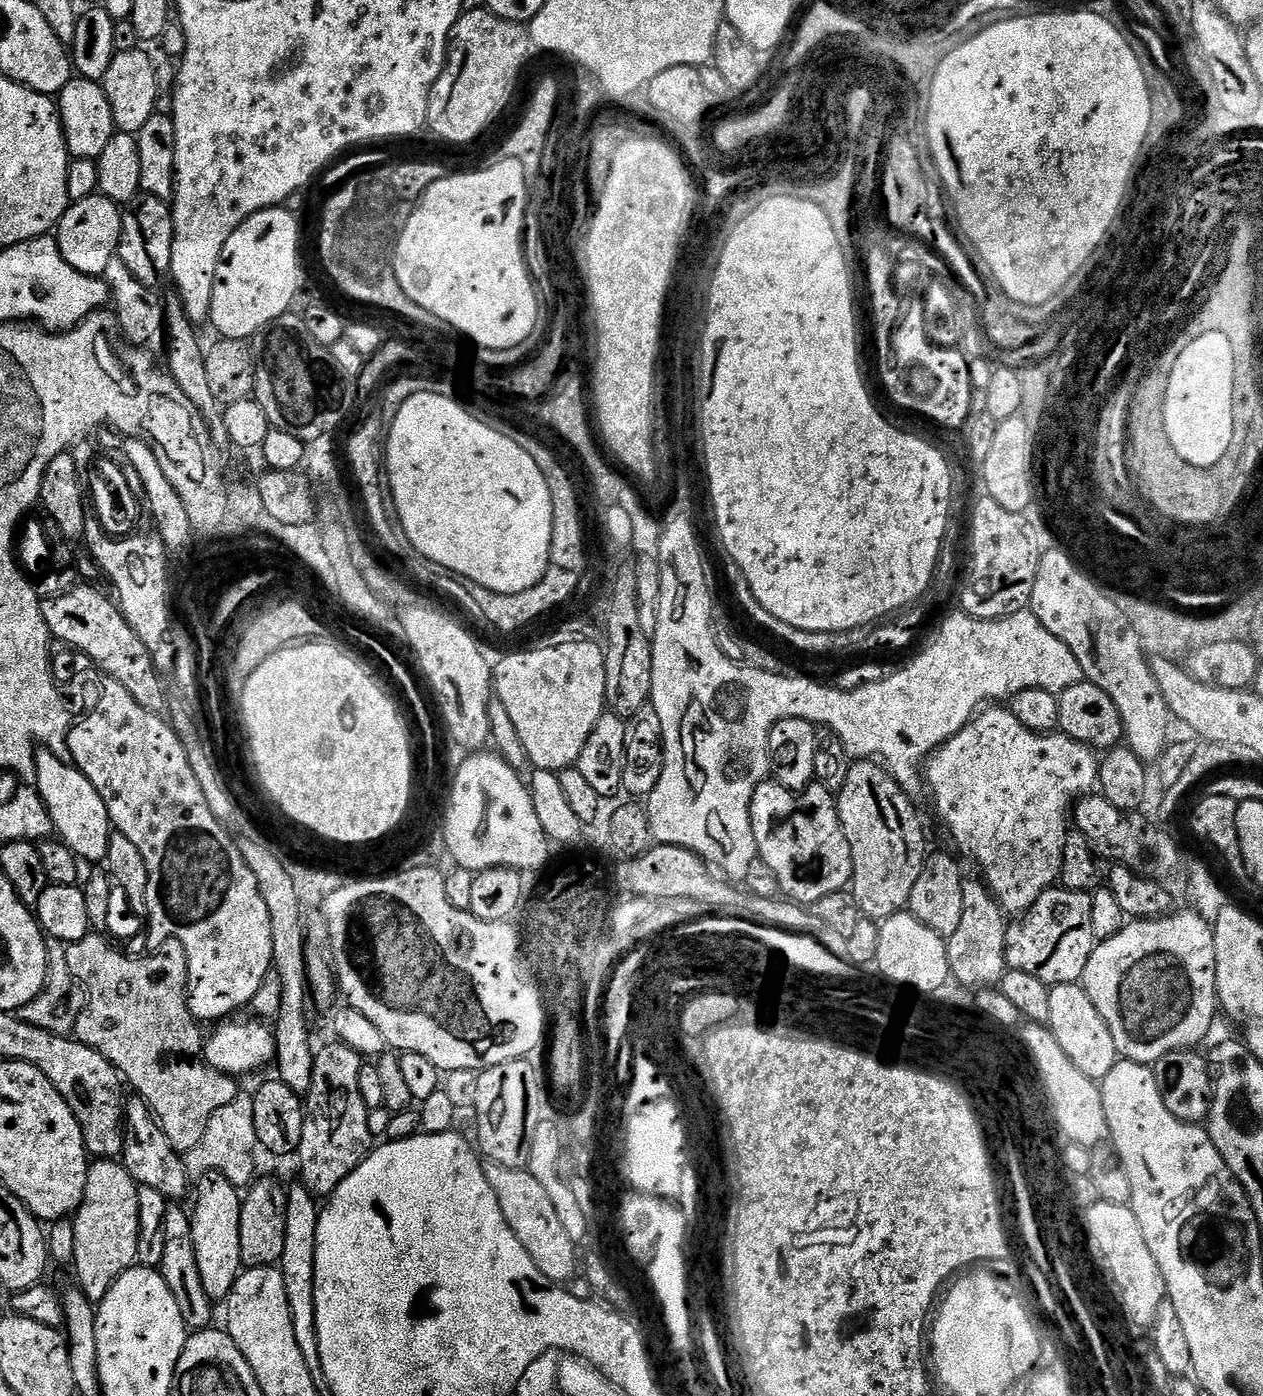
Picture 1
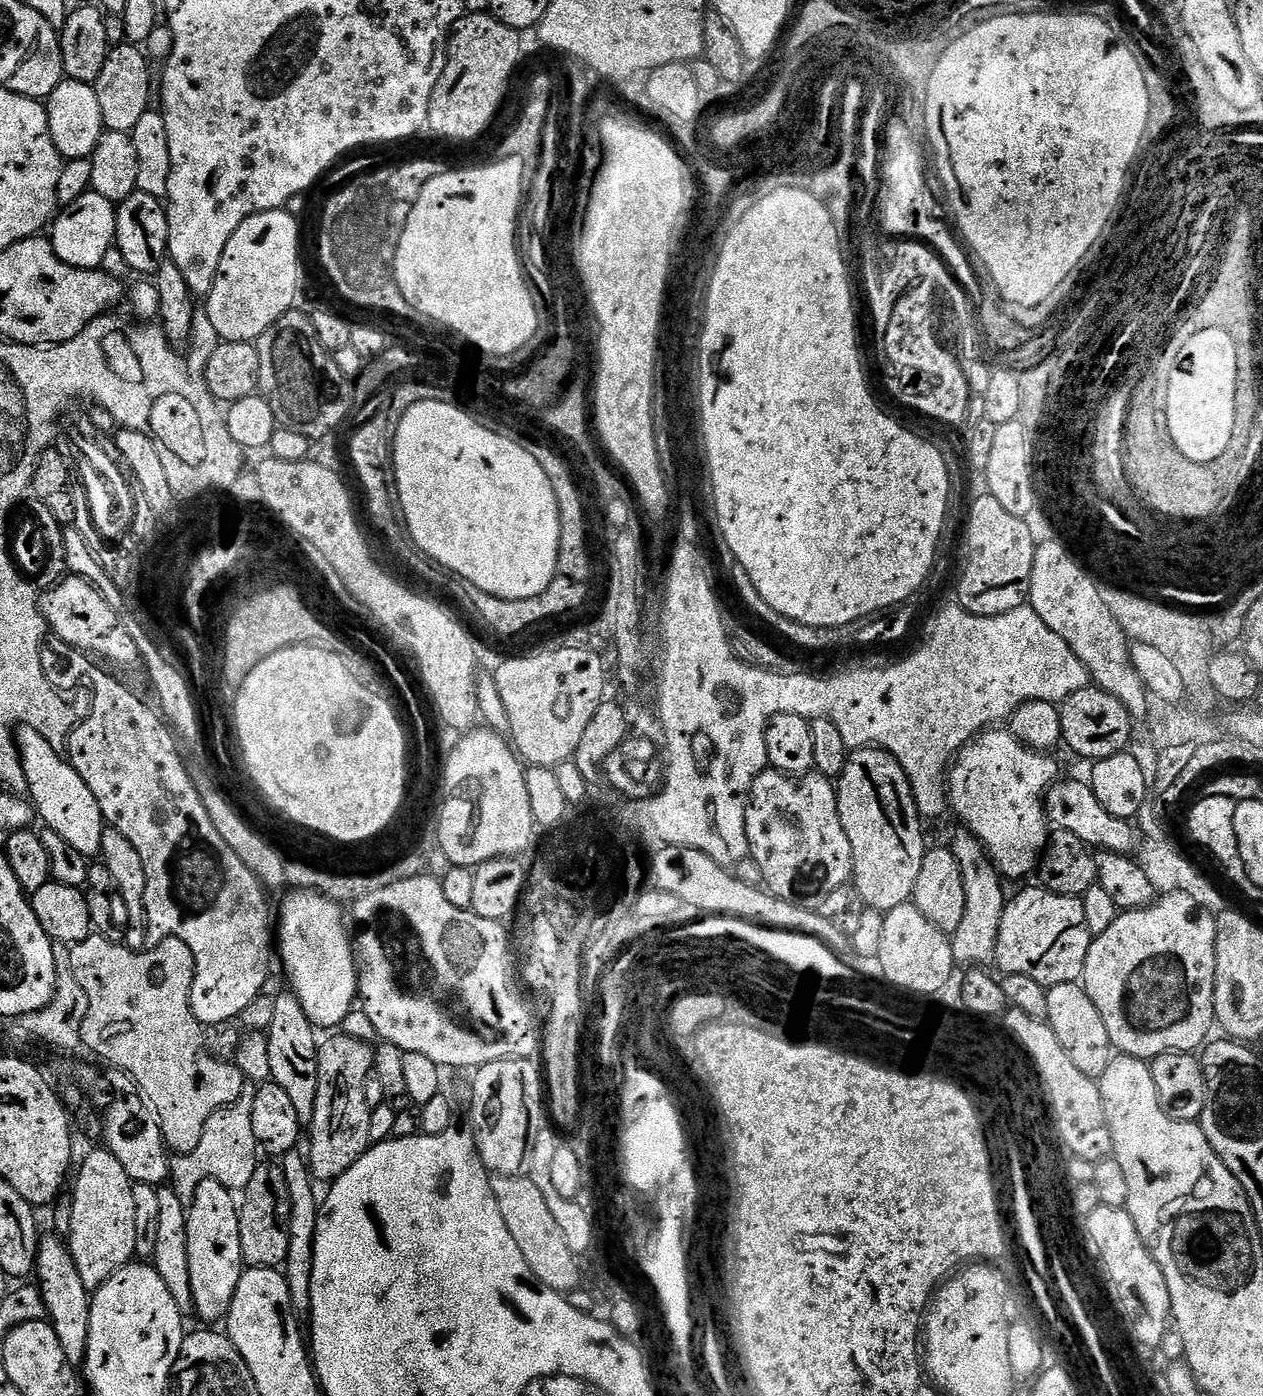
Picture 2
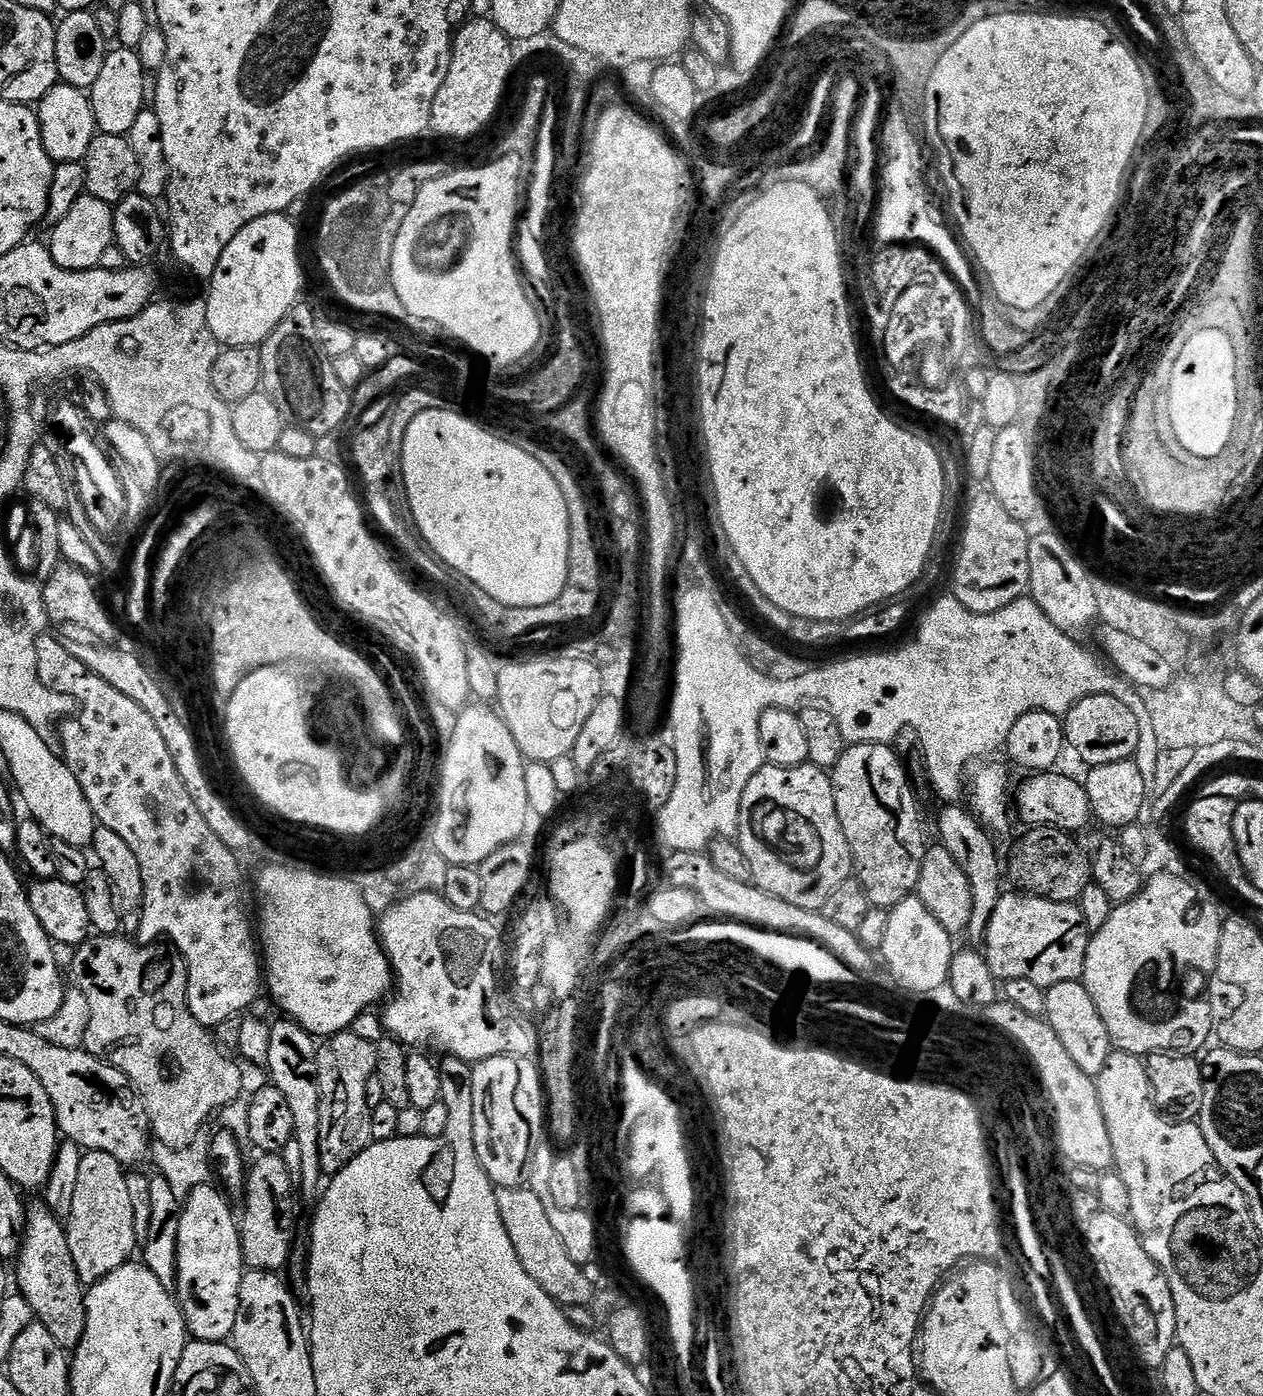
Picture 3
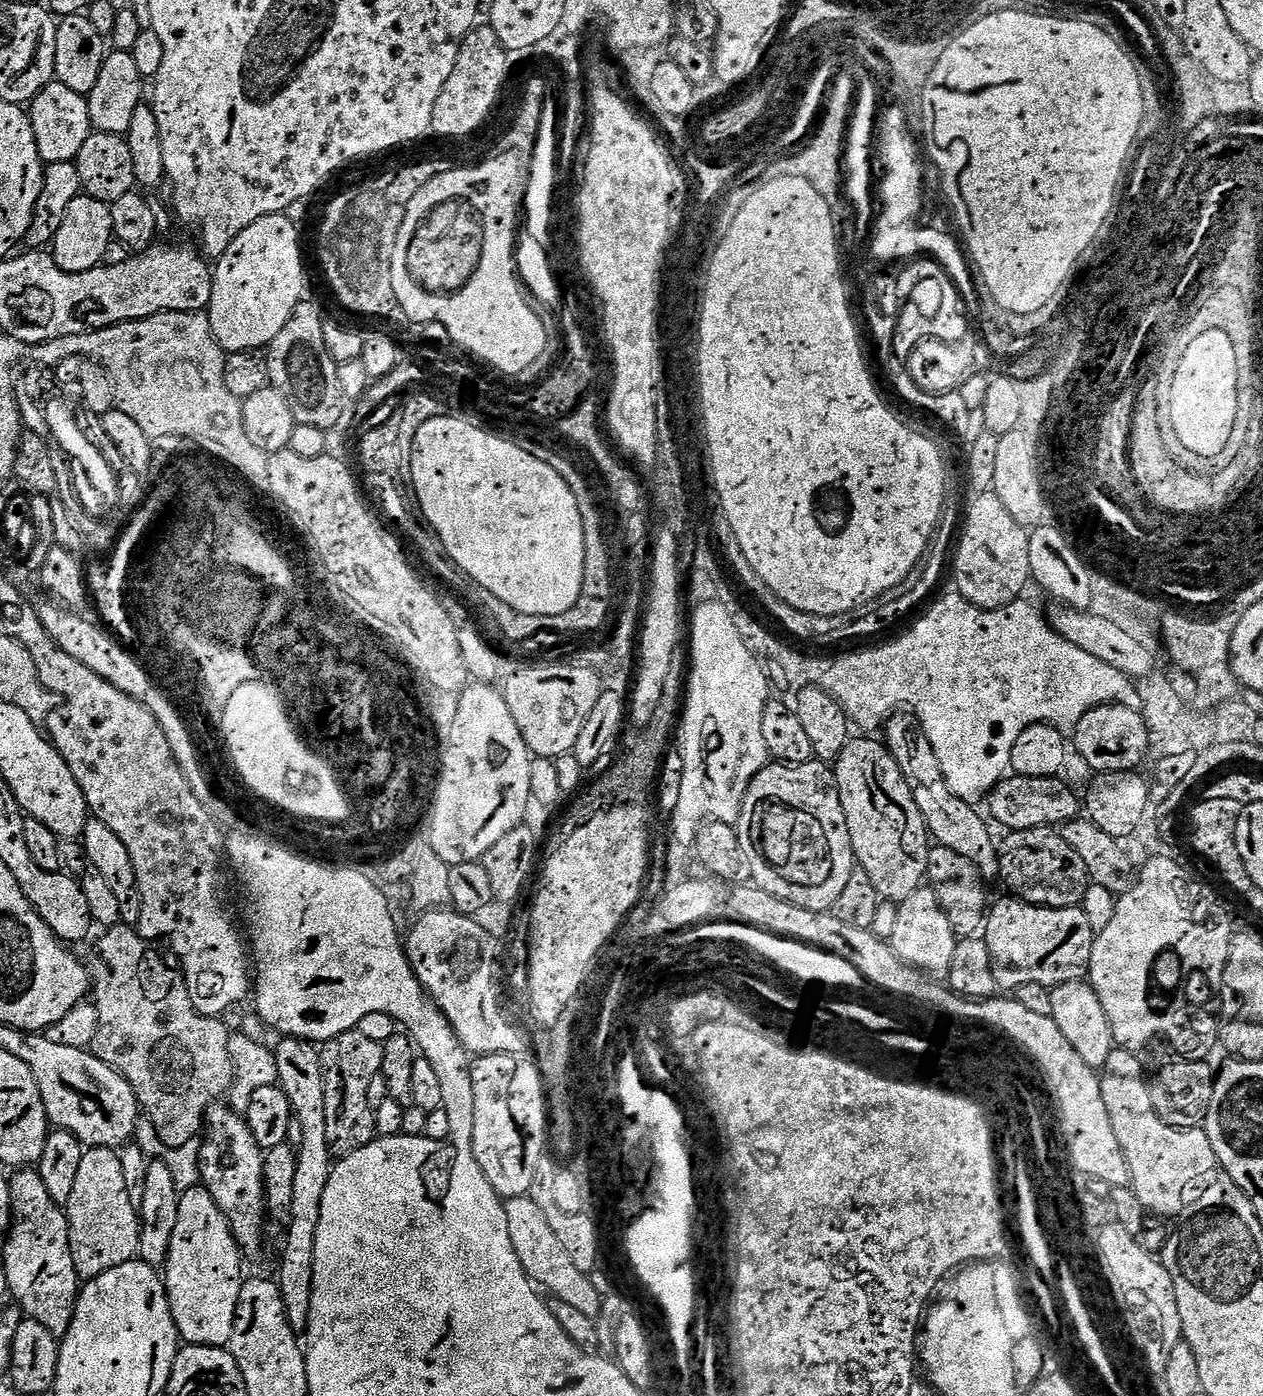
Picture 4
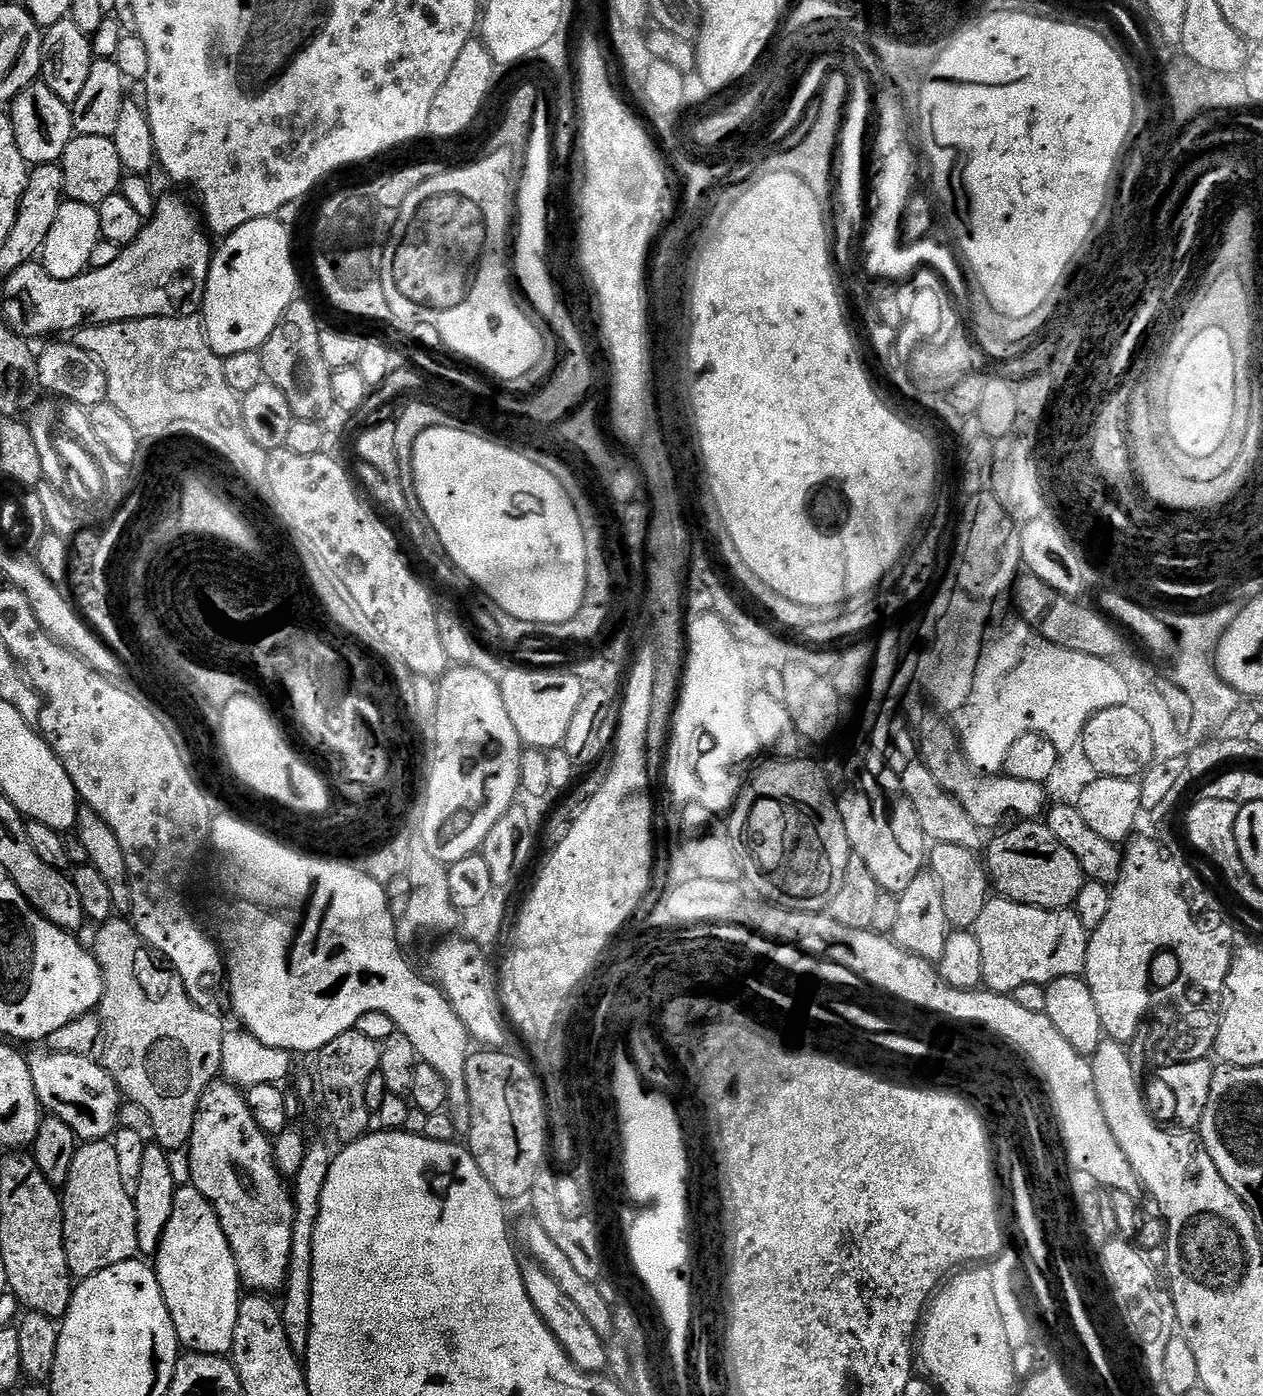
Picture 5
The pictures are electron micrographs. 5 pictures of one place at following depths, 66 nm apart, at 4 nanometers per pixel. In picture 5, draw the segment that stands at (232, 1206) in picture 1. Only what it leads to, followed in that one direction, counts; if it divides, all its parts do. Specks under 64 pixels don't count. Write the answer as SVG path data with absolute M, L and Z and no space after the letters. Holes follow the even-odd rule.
M177 1187L174 1210L170 1210L170 1222L166 1222L154 1267L181 1349L227 1357L234 1346L234 1326L238 1326L242 1285L230 1242L226 1242L226 1234L222 1234L218 1214L196 1188Z

